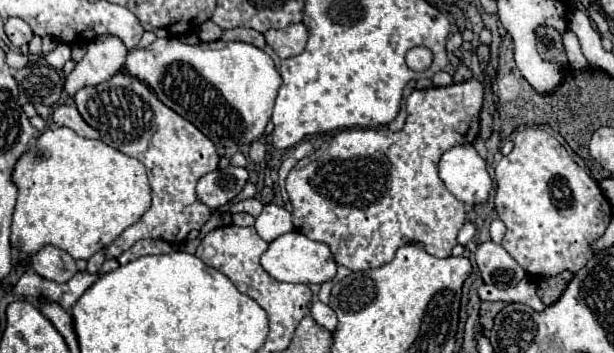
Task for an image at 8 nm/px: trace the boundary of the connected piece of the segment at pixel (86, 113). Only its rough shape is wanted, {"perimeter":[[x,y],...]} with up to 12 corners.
{"perimeter":[[122,72],[74,102],[102,142],[148,168],[152,206],[106,246],[180,246],[212,210],[214,144]]}

